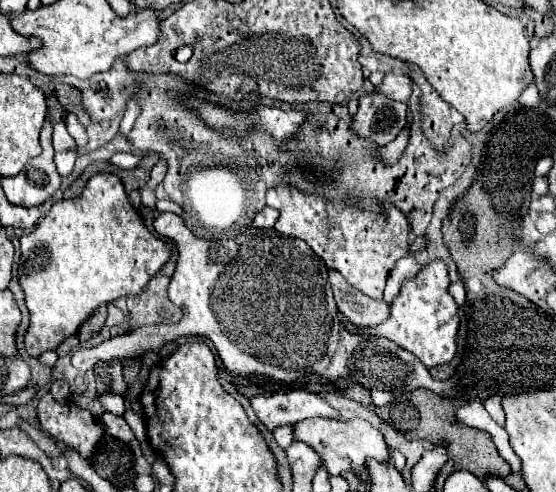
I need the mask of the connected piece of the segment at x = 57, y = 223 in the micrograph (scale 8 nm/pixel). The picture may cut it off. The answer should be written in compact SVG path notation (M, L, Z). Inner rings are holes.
M110 172L92 176L80 198L54 202L46 218L28 236L20 238L20 248L22 256L18 266L18 280L20 288L24 290L26 308L30 312L30 324L24 334L24 348L34 358L46 350L56 350L68 336L76 334L78 328L102 304L108 304L120 296L142 294L152 276L170 258L170 246L148 232L138 212L130 206L120 178ZM84 266L90 270L94 268L94 274L84 274Z

